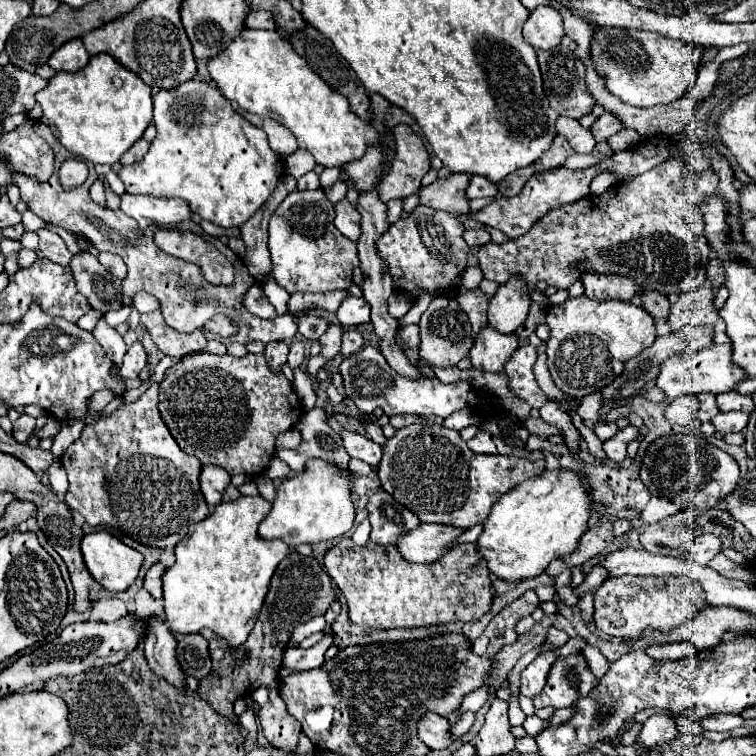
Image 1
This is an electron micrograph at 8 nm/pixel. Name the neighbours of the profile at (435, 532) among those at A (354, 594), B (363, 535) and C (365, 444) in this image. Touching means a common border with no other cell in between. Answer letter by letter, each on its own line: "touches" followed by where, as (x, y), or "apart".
A: touches (422, 562)
B: apart
C: apart

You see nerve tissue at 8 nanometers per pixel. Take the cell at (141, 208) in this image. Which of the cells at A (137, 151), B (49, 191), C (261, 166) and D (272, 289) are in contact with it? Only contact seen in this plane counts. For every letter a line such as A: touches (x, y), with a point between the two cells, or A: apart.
A: apart
B: touches (130, 217)
C: touches (163, 197)
D: apart

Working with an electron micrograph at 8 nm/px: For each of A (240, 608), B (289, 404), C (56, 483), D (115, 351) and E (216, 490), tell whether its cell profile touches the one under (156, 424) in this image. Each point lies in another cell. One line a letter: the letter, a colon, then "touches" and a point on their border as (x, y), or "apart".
A: touches (194, 523)
B: touches (171, 433)
C: touches (66, 477)
D: apart
E: touches (201, 489)

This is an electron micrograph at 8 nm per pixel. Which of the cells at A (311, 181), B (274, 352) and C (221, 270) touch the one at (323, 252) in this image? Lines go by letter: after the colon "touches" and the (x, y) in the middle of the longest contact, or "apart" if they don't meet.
A: touches (308, 189)
B: apart
C: apart

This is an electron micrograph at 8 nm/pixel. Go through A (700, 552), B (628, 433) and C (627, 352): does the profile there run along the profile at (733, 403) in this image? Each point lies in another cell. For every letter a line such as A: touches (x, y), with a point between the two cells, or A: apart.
A: apart
B: apart
C: apart

